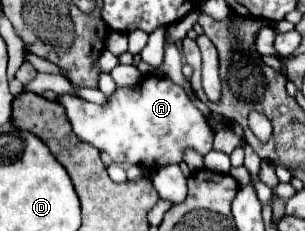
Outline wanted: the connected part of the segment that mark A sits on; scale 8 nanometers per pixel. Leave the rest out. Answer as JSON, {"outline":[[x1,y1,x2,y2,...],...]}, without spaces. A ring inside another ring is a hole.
{"outline":[[144,77,138,87,118,87,104,105,90,103,78,95,58,95,74,133,112,157,114,163,130,163,144,169,180,163,188,149,206,155,212,149,214,129,208,117,188,99,182,87,168,77]]}

